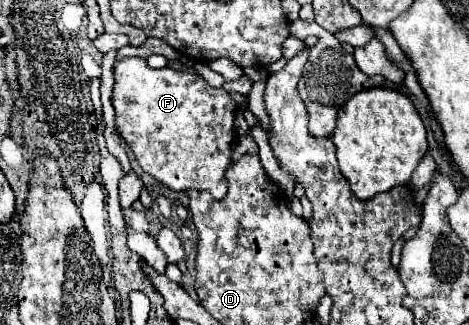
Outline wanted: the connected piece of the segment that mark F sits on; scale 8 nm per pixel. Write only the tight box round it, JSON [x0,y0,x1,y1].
[113,57,237,199]

